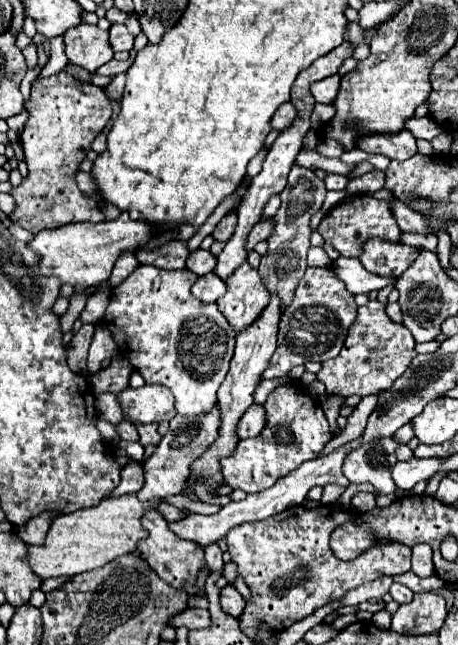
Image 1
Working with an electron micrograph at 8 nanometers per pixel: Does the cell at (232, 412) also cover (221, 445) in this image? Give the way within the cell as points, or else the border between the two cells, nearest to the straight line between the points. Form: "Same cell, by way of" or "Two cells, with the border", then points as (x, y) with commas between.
Same cell, by way of (227, 429)

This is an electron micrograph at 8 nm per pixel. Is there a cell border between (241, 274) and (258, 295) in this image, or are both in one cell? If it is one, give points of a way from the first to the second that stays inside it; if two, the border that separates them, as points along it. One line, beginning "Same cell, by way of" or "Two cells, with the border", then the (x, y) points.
Same cell, by way of (247, 285)

